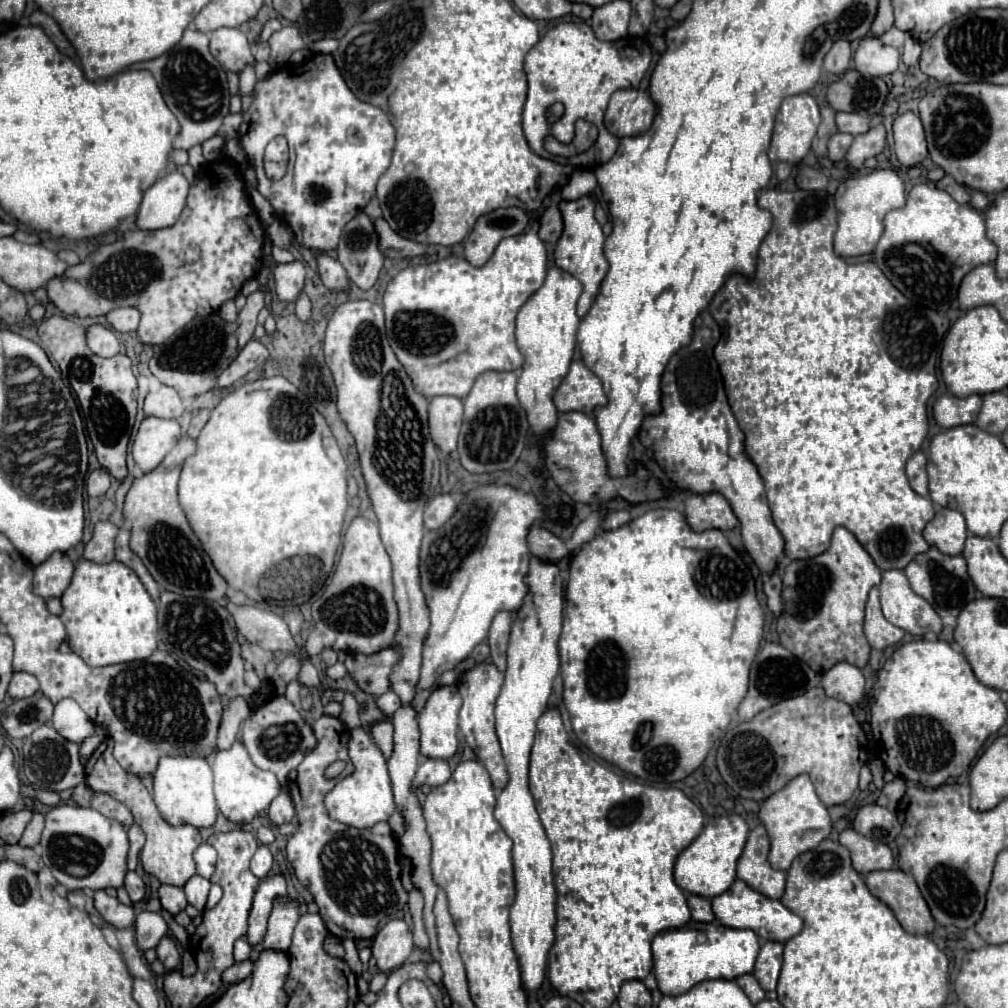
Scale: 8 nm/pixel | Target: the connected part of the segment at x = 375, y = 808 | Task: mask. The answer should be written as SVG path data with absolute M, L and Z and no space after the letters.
M364 728L350 730L348 756L350 762L354 764L354 772L342 778L324 798L330 818L354 828L370 828L382 820L388 820L396 810L396 806L392 800L392 786L386 770L386 758L382 756L380 748L374 744L374 740L366 734Z

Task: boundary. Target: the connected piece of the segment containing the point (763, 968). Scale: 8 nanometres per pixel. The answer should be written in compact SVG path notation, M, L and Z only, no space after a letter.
M766 942L760 948L760 954L754 966L754 976L764 990L776 990L778 972L782 966L782 948L784 946L780 942Z

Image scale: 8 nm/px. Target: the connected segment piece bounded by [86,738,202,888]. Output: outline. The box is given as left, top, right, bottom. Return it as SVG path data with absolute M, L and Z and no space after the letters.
M106 738L94 750L94 754L90 756L90 760L86 764L88 786L94 792L110 794L112 798L116 798L116 800L120 800L122 804L128 806L128 810L134 814L134 822L146 834L146 844L144 844L144 848L140 852L140 860L142 860L144 870L148 874L156 876L162 884L182 888L196 874L196 862L194 862L192 854L202 844L200 832L194 826L170 826L166 820L162 820L160 814L158 814L158 808L154 804L152 794L146 790L146 786L136 776L122 770L122 766L112 756L112 746L114 746L114 740Z

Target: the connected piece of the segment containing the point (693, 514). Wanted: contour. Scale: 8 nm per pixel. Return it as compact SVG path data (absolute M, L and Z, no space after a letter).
M696 494L686 498L686 520L694 532L718 528L722 532L734 530L738 518L730 502L722 494Z

